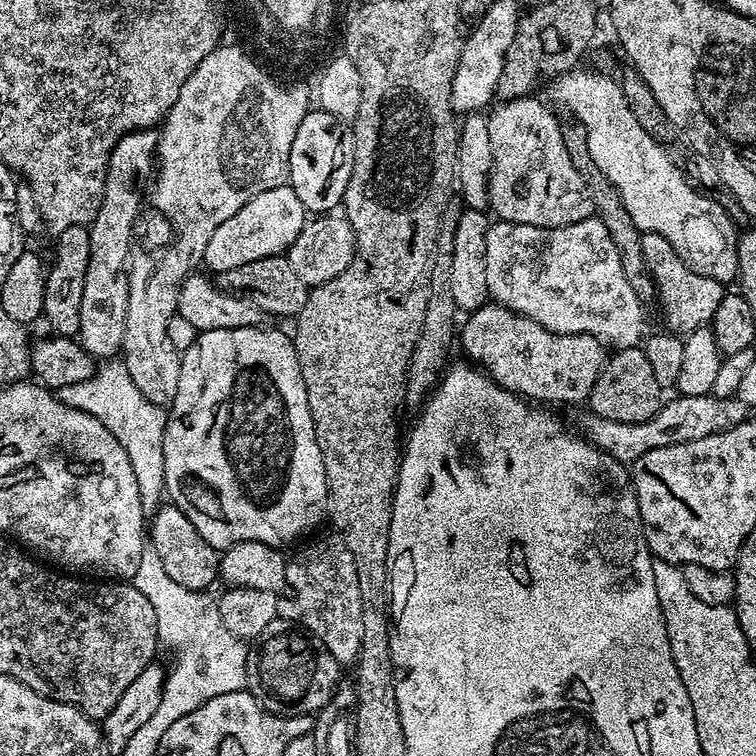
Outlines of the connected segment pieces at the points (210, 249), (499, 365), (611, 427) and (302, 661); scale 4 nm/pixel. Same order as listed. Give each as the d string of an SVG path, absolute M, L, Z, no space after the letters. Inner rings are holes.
M283 184L274 190L266 190L250 198L250 202L246 202L238 214L226 218L226 222L222 222L222 226L210 234L210 242L206 242L203 267L209 268L209 273L217 274L243 266L246 262L287 253L294 238L298 238L304 229L305 223L306 210L291 186Z
M489 302L483 304L481 308L475 308L473 312L467 313L466 319L468 320L459 325L458 328L458 348L465 352L467 359L471 361L475 367L479 368L481 372L487 372L488 377L496 383L498 386L502 386L508 392L514 392L518 396L527 398L532 402L540 402L536 400L546 400L547 405L556 406L552 404L576 404L579 402L587 401L588 395L592 392L592 387L594 382L598 382L598 374L602 374L604 369L604 364L607 363L608 357L610 355L609 349L600 341L598 338L594 338L590 334L557 334L557 332L551 332L546 330L546 326L538 326L538 322L534 322L534 318L526 318L522 314L518 314L514 310L510 310L506 306L495 302Z
M676 394L673 397L673 400L665 399L662 407L652 418L646 418L646 422L614 422L610 418L588 414L584 420L583 435L595 448L601 448L603 452L628 466L650 450L658 450L662 446L678 446L694 442L698 438L706 438L710 434L718 434L722 430L738 426L750 416L746 402L736 399L735 396L718 398L711 394L706 396Z
M277 618L262 630L249 651L246 688L267 712L275 716L312 716L326 706L336 691L341 683L340 672L341 664L326 646L316 641L316 637L288 620Z

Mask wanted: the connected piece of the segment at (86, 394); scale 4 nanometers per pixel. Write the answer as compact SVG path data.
M108 362L99 369L96 375L86 382L74 382L72 386L62 386L58 390L60 401L90 413L126 450L130 458L130 466L134 466L134 479L138 481L138 498L145 514L151 514L160 507L165 495L164 479L166 478L166 462L162 454L164 427L168 421L165 409L159 404L152 404L138 386L134 386L134 378L126 370L122 362Z

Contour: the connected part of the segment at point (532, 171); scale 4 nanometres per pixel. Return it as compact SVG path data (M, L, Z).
M530 95L517 100L506 100L497 103L487 113L490 146L494 154L490 176L490 208L494 216L496 211L495 219L506 224L565 228L574 222L589 219L594 212L592 202L581 174L578 174L566 152L561 122L556 121L555 114L536 99L535 95Z

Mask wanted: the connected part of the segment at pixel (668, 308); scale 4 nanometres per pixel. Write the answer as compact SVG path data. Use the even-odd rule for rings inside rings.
M641 232L641 240L645 262L656 283L658 304L664 307L663 327L669 332L687 334L711 325L714 310L718 310L718 302L722 302L726 295L725 285L714 278L706 278L706 274L690 270L688 263L676 253L670 242L666 242L666 238L662 238L662 234Z

